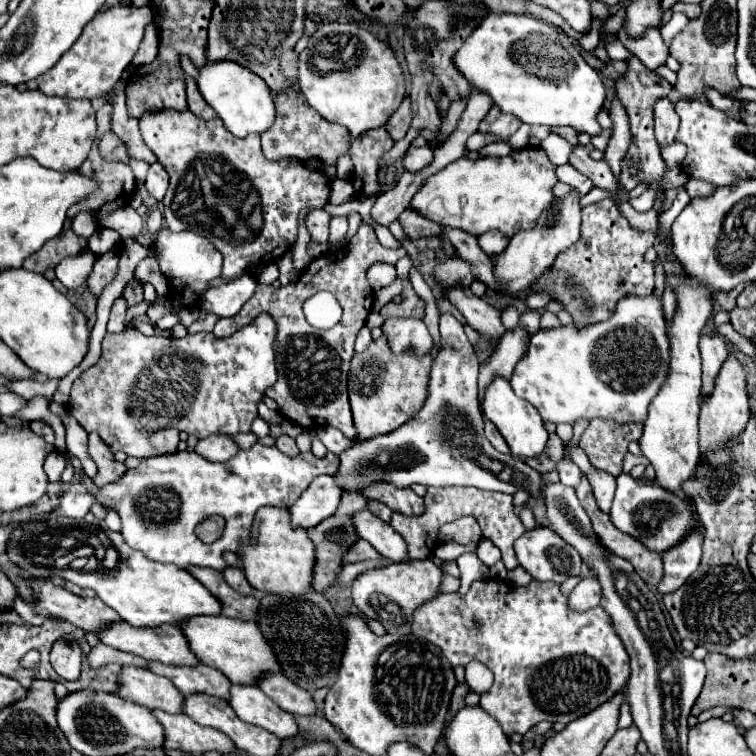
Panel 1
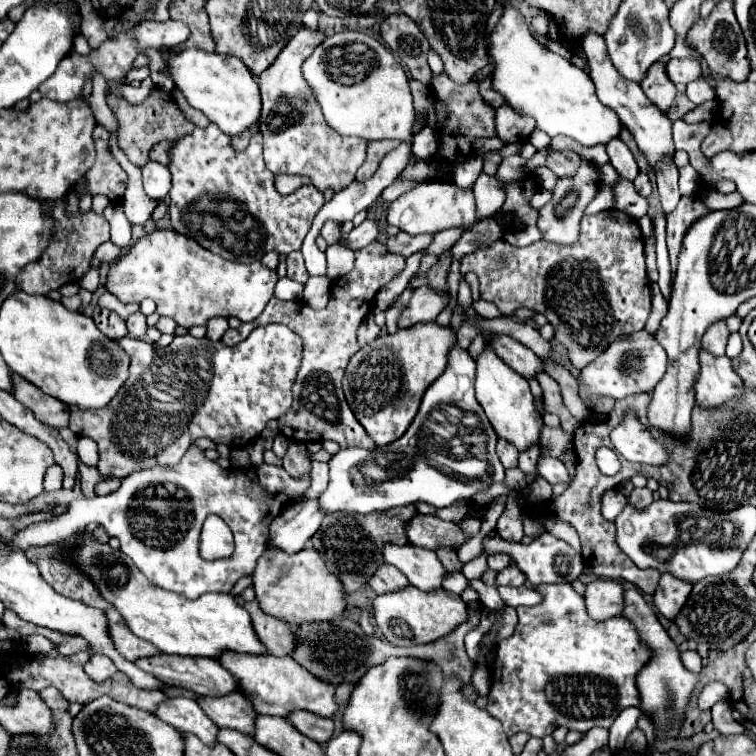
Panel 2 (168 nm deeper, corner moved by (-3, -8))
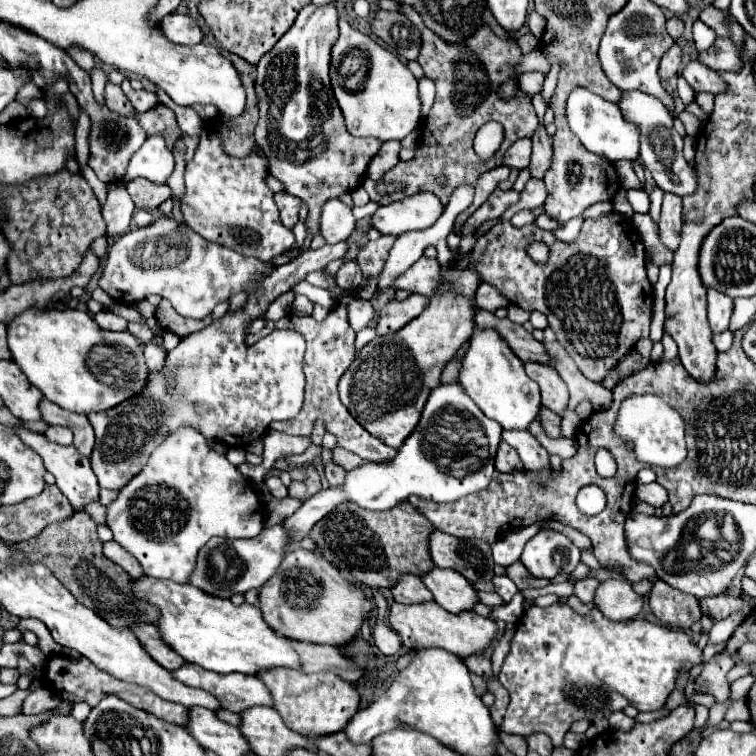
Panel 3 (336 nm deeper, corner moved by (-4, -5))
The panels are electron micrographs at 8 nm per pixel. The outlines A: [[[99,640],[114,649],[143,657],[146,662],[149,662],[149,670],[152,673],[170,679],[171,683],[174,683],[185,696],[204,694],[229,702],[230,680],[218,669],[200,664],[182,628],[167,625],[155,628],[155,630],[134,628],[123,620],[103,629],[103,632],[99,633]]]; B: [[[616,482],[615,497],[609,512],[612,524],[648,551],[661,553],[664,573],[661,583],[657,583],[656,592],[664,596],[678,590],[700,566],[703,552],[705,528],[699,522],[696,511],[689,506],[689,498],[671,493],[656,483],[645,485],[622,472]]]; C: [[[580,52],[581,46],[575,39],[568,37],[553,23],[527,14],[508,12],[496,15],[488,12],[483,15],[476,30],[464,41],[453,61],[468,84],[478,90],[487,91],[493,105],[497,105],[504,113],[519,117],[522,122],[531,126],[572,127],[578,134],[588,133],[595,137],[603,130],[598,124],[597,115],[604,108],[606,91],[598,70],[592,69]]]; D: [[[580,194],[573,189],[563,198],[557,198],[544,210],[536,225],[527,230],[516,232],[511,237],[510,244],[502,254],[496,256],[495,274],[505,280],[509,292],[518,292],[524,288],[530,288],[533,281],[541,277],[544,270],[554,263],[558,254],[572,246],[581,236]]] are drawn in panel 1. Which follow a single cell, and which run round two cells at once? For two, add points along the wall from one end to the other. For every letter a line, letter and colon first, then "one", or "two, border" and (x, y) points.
A: two, border (149, 662), (158, 661), (168, 665), (199, 665)
B: two, border (701, 527), (699, 526), (694, 529), (678, 544), (661, 554)
C: one
D: one

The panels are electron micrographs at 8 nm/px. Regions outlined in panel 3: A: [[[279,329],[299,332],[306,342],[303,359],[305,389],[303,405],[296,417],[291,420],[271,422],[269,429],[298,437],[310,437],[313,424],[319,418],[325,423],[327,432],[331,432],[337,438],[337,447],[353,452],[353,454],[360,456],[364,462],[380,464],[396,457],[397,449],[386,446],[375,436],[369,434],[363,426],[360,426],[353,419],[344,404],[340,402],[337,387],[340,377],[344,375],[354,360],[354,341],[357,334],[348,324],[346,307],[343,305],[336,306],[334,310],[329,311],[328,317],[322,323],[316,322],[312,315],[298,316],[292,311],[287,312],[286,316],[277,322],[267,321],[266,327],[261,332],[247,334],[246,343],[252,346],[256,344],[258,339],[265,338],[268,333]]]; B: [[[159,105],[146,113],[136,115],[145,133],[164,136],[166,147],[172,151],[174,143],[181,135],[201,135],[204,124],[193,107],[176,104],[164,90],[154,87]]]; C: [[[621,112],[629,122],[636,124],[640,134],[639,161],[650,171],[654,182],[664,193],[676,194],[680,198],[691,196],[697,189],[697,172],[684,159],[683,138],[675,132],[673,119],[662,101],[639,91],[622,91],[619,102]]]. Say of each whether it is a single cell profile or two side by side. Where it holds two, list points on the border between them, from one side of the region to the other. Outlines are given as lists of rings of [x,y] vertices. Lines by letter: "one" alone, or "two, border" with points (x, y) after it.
A: one
B: two, border (159, 103), (165, 104), (175, 114), (181, 134)
C: one

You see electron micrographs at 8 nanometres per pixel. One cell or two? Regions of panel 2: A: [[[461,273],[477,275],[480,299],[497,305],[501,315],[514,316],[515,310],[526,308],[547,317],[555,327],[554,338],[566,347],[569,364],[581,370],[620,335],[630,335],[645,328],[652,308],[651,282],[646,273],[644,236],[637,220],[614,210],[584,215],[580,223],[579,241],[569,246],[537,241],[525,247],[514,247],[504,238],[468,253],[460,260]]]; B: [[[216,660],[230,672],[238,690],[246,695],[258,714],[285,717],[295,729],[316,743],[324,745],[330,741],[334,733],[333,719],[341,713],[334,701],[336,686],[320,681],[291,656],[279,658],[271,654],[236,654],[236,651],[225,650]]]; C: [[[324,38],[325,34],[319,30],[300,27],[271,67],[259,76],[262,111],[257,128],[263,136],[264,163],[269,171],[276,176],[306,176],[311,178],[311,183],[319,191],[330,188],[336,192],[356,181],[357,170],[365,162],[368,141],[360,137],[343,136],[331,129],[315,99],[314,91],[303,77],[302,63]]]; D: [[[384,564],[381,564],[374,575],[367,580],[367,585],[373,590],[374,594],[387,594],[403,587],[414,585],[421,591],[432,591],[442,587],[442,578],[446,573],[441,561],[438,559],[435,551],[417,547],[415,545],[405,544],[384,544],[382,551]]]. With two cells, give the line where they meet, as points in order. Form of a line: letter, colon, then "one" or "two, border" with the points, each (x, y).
A: one
B: two, border (286, 718), (296, 709), (310, 710), (324, 717), (333, 718)
C: one
D: two, border (384, 564), (392, 564), (410, 583)

